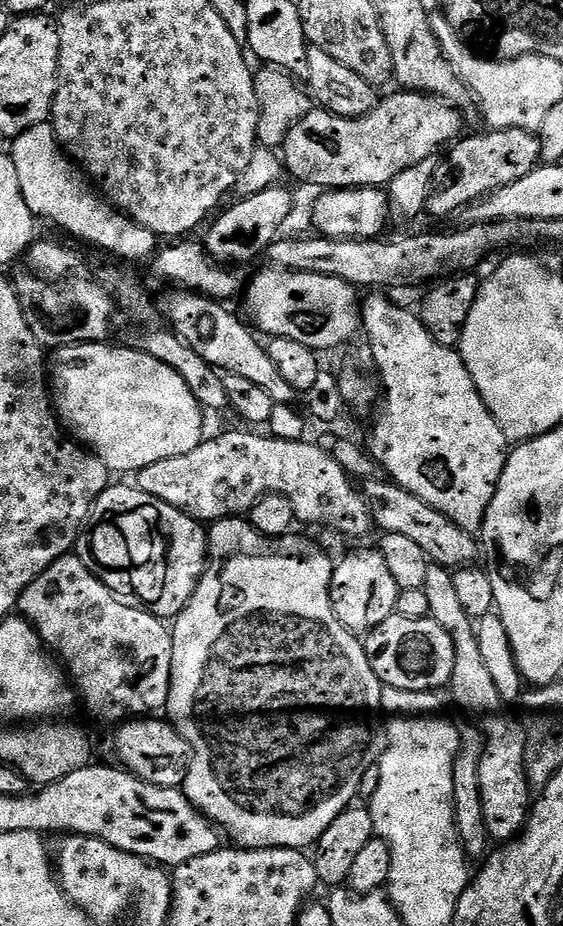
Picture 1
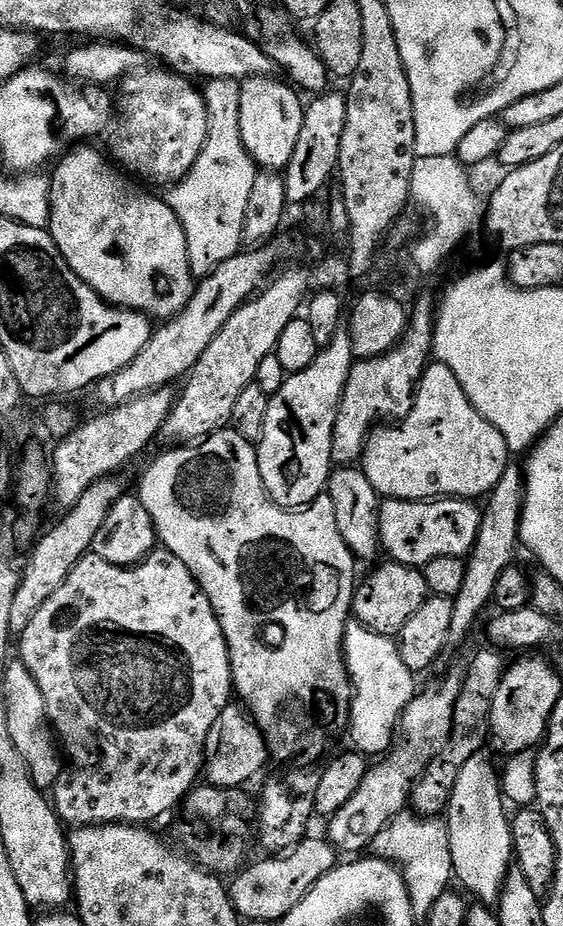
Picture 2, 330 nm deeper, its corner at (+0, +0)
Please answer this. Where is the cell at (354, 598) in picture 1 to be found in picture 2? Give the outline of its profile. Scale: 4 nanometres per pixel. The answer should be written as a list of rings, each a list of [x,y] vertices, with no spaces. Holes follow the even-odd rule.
[[[395,562],[377,563],[368,577],[361,579],[352,596],[352,616],[355,623],[365,624],[372,632],[383,636],[399,637],[402,626],[410,622],[418,606],[426,602],[430,595],[423,571]]]

